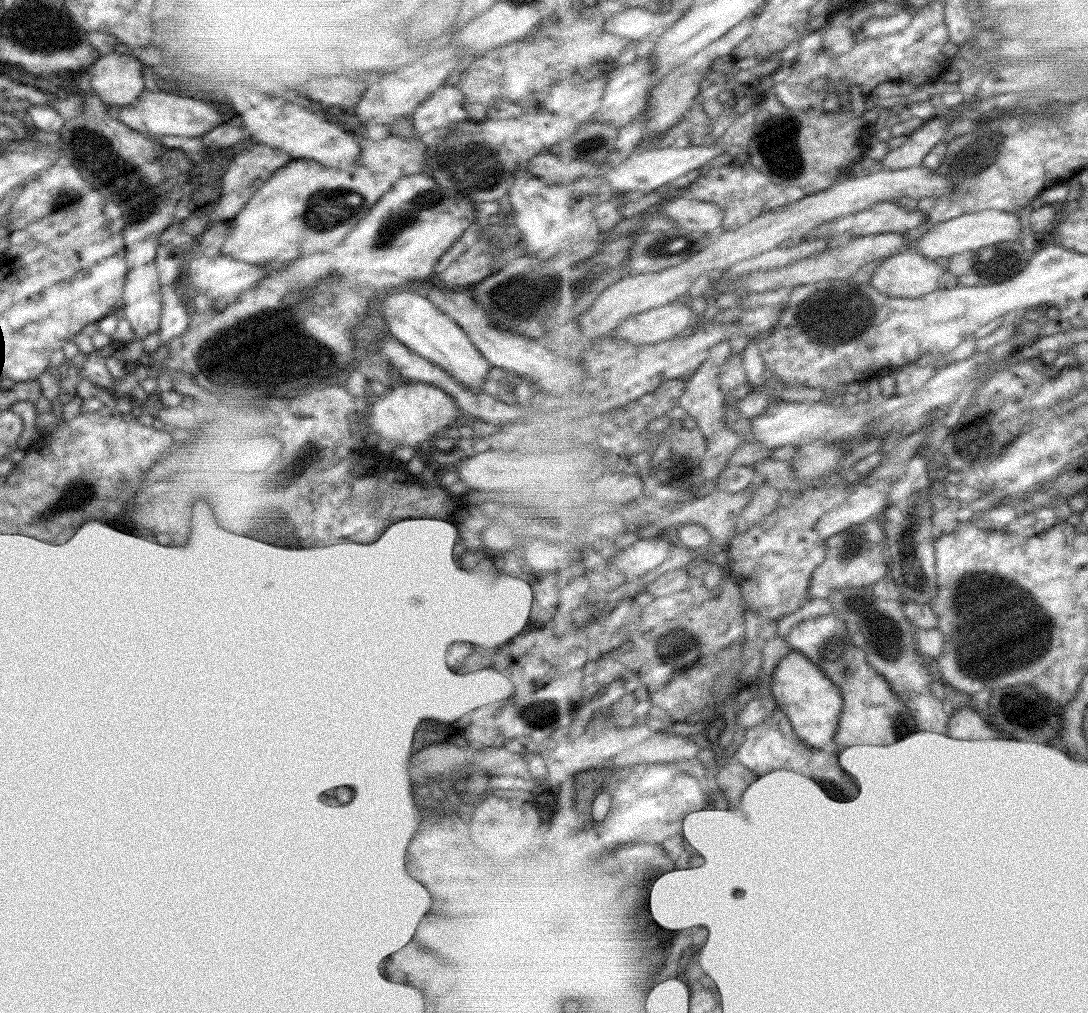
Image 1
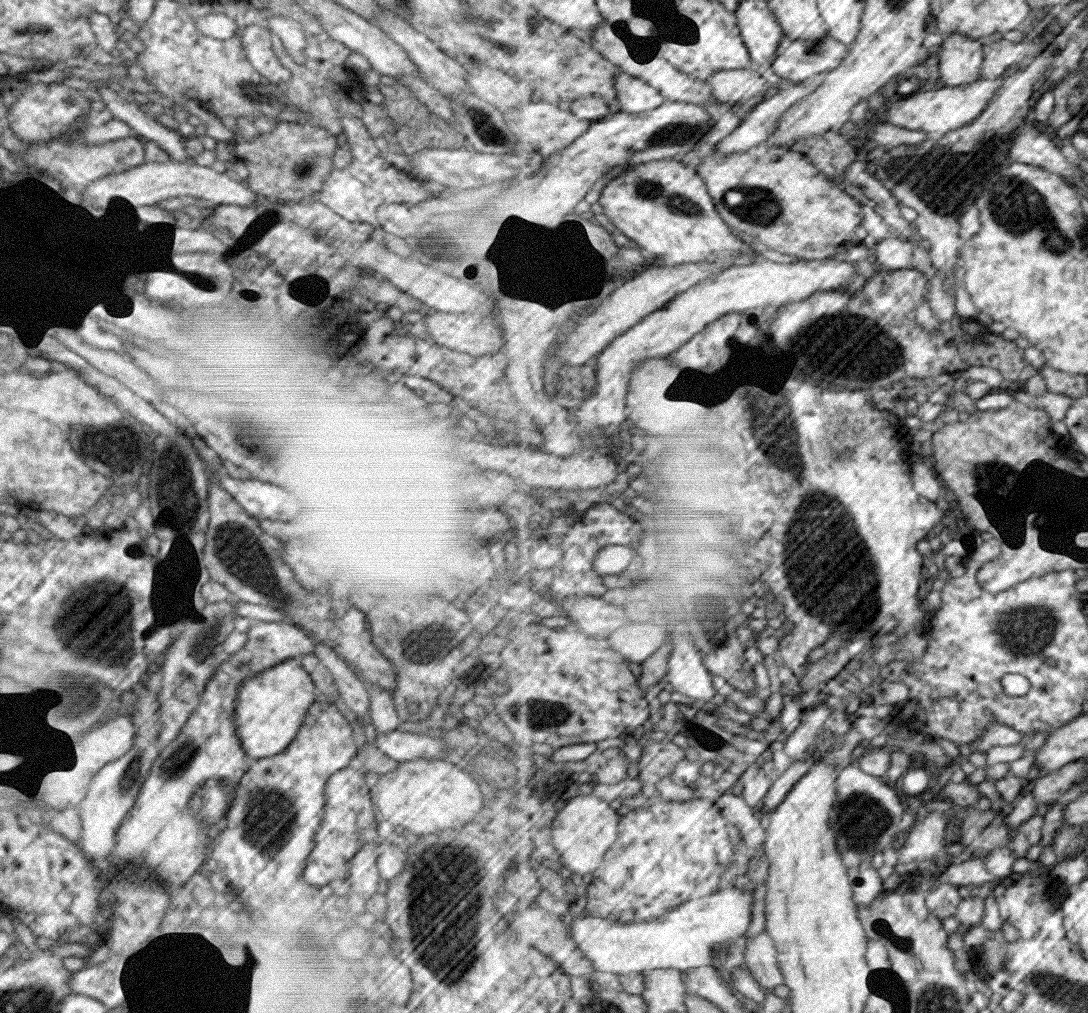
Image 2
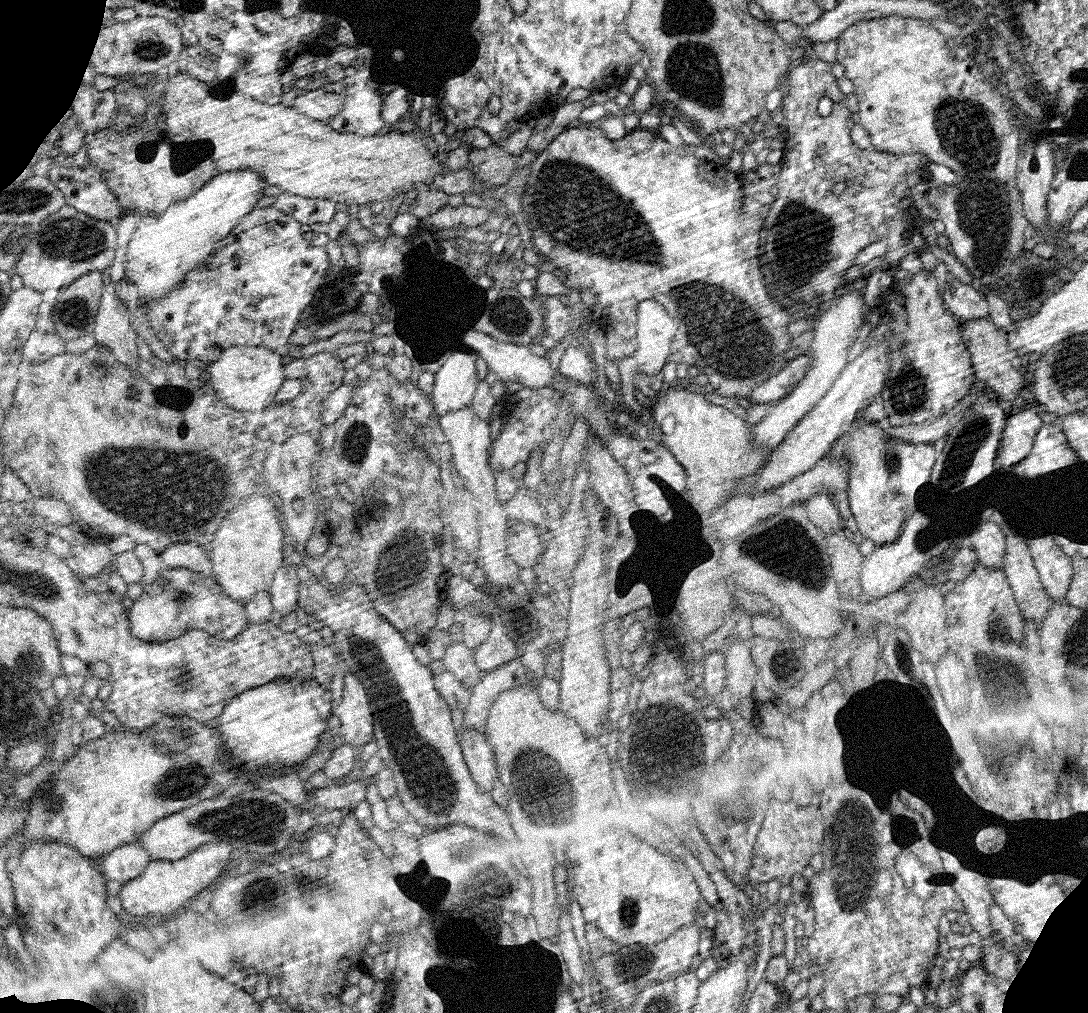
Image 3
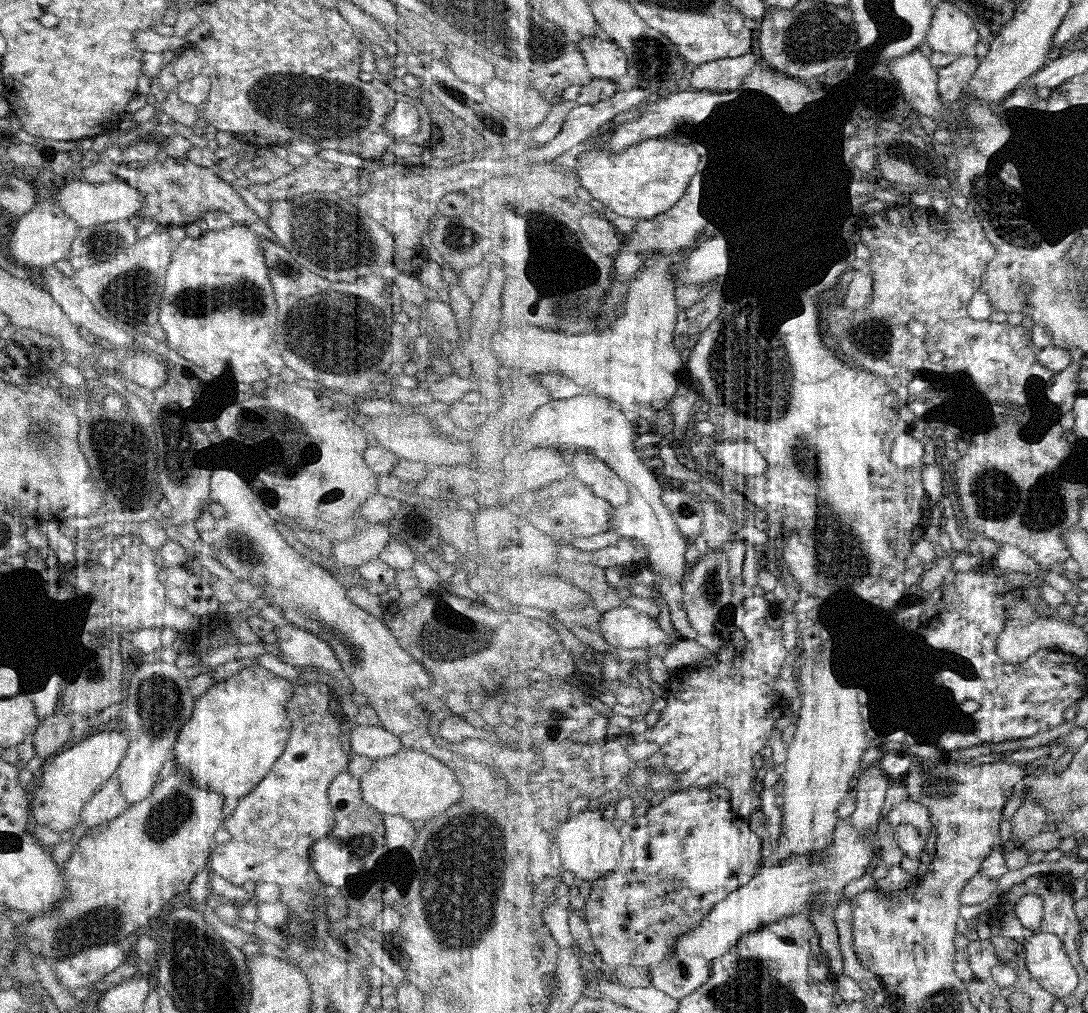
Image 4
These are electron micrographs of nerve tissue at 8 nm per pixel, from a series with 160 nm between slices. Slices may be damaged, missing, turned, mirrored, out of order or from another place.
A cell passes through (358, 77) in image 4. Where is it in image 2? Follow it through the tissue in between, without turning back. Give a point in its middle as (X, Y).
(175, 57)

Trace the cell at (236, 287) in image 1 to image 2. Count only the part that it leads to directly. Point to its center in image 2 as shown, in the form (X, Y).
(740, 290)

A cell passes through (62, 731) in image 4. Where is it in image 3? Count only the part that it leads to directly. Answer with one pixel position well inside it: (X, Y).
(192, 929)

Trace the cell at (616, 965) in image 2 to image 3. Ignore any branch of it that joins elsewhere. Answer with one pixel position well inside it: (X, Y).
(162, 248)

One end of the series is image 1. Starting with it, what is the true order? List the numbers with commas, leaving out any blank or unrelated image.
1, 2, 3, 4

